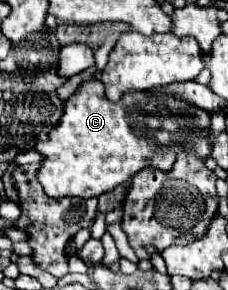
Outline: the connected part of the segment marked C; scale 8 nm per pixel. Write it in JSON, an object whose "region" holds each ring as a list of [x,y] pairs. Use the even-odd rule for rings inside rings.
{"region":[[[98,79],[84,81],[66,99],[64,113],[58,125],[50,129],[48,139],[36,141],[34,151],[42,155],[36,177],[44,193],[54,199],[98,197],[126,183],[142,167],[172,169],[176,153],[184,145],[186,149],[198,149],[200,157],[206,159],[212,147],[208,119],[208,111],[148,91],[128,91],[118,103],[112,103],[106,99]],[[162,137],[170,137],[170,141]]]}

